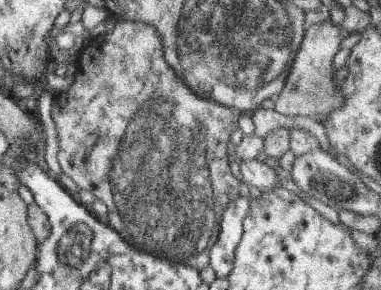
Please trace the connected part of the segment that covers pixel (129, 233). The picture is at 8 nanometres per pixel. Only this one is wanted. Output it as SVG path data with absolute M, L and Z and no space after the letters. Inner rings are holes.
M132 20L118 21L113 31L91 37L88 47L80 50L81 55L76 63L76 73L70 82L70 87L60 92L53 98L52 118L55 122L59 150L57 158L62 171L68 175L78 186L94 194L98 200L102 200L108 206L109 224L122 238L130 241L129 245L138 245L138 249L146 249L146 253L154 253L154 257L165 258L166 261L187 265L188 268L202 270L209 266L209 255L214 243L218 240L220 232L220 222L224 209L230 201L239 197L241 183L238 177L231 174L231 168L227 160L226 149L230 141L230 135L238 127L238 119L241 115L238 109L230 109L229 106L220 105L209 98L201 97L200 94L192 93L186 81L178 77L176 71L166 63L164 58L164 48L162 47L162 37L155 27L144 22L133 22ZM152 151L156 151L156 165L150 163ZM68 153L86 153L88 163L92 165L72 165L72 159ZM90 153L102 153L102 159L112 159L108 163L112 165L94 165L90 159Z

